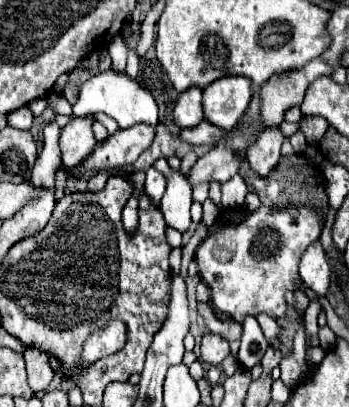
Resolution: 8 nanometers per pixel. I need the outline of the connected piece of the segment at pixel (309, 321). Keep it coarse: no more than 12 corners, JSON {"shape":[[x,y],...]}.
{"shape":[[318,300],[306,310],[306,334],[318,336],[318,316],[324,312]]}

